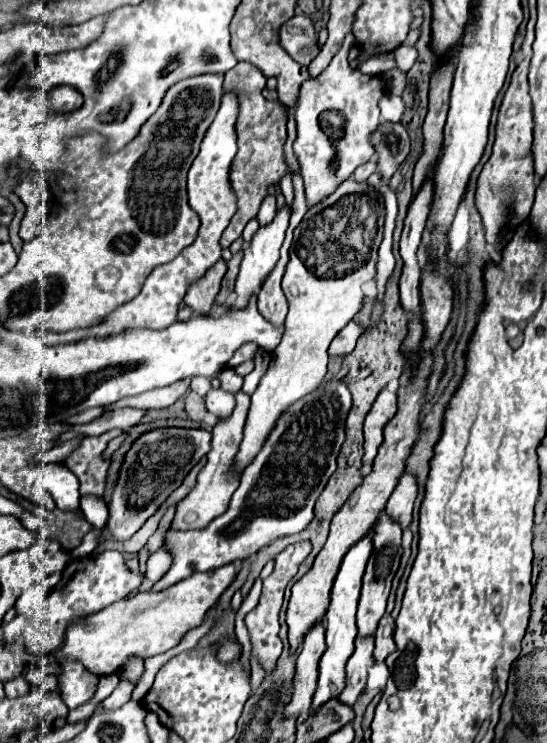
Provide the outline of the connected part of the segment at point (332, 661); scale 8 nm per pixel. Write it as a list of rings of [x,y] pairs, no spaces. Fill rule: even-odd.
[[[374,527],[356,543],[350,547],[350,551],[344,555],[340,571],[334,579],[334,587],[330,593],[330,605],[326,611],[326,651],[320,659],[320,675],[318,675],[318,687],[314,693],[312,701],[312,711],[316,711],[324,701],[338,697],[340,689],[344,689],[344,665],[354,653],[354,639],[356,639],[356,605],[360,597],[360,585],[362,585],[362,575],[366,571],[366,563],[372,555],[372,537],[374,537]]]

